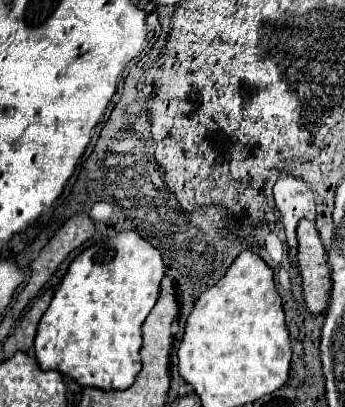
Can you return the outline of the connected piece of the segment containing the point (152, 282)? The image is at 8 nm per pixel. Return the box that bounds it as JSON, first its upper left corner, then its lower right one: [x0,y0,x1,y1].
[33,231,165,391]

